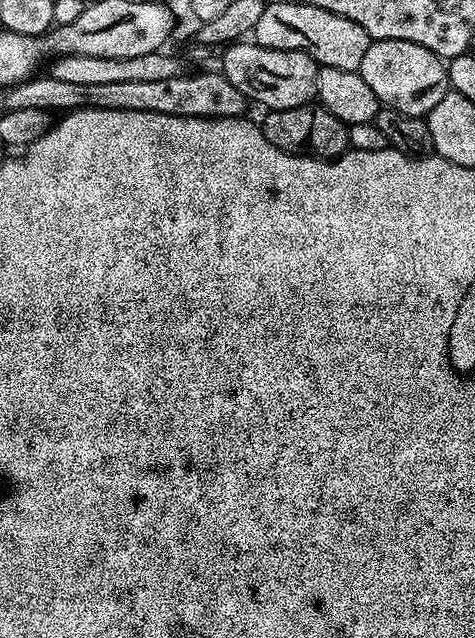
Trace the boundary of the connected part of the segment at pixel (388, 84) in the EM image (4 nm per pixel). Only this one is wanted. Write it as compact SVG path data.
M372 40L357 71L361 78L365 78L369 90L377 94L380 105L396 108L406 116L426 117L449 90L446 63L417 42Z

